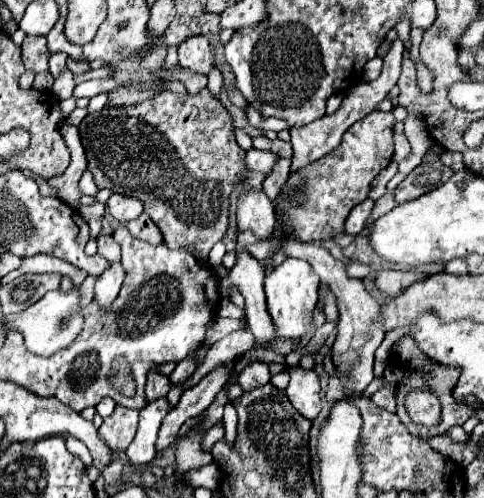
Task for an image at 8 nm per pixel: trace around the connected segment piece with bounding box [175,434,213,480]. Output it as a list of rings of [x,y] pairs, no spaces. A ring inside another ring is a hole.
[[[197,434],[197,436],[191,436],[191,438],[183,438],[181,444],[177,446],[177,472],[175,472],[175,476],[179,480],[183,478],[183,474],[187,470],[201,468],[201,466],[213,462],[211,454],[201,450],[201,438],[203,438],[203,434]]]

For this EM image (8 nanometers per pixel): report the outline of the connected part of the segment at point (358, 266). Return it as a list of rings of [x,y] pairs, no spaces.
[[[351,260],[349,266],[347,266],[347,274],[349,276],[355,276],[355,278],[365,278],[369,272],[371,272],[371,268],[367,264],[357,262],[357,260]]]

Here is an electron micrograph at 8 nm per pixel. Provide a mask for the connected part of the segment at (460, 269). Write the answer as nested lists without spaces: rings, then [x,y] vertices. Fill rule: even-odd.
[[[455,258],[445,265],[445,272],[449,274],[468,275],[467,263],[464,259]]]

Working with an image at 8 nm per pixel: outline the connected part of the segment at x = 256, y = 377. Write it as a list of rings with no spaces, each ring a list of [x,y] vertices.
[[[251,362],[247,368],[235,374],[235,382],[243,388],[243,392],[251,392],[271,380],[269,366],[265,362]]]

